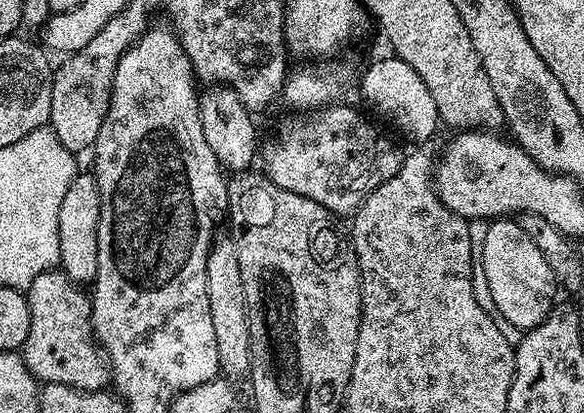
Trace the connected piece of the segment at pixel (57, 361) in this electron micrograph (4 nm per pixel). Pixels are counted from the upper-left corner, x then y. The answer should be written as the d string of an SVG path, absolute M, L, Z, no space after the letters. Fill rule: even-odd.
M60 270L39 274L27 289L31 330L23 355L29 372L39 382L62 384L80 392L100 392L110 383L111 369L93 335L90 293Z

